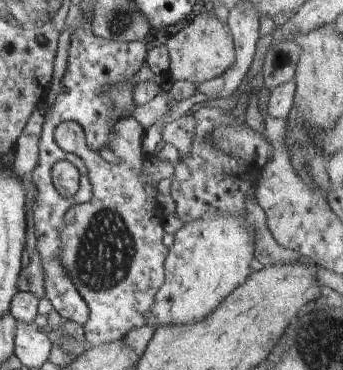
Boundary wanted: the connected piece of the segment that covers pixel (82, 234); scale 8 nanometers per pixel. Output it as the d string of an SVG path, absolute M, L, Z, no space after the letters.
M120 117L118 121L115 122L115 125L113 126L113 138L107 146L113 152L114 156L118 158L116 164L109 164L98 155L98 152L90 150L90 148L85 145L85 142L82 142L82 136L80 136L80 138L74 138L74 140L76 140L76 156L79 156L83 160L87 170L87 177L91 184L91 197L90 200L87 200L85 203L71 204L68 207L68 210L63 214L63 229L59 234L59 241L61 242L59 261L67 270L69 279L76 287L76 290L80 293L82 300L86 303L88 316L86 322L82 325L83 336L86 344L92 347L120 341L128 330L146 325L145 320L147 318L147 312L150 310L150 307L154 302L155 292L160 288L160 285L164 280L163 263L165 262L168 247L162 243L162 234L164 234L164 230L162 229L162 215L158 212L158 208L156 208L156 188L151 183L148 183L147 179L142 177L139 172L142 161L146 158L141 149L142 137L143 129L133 117Z

